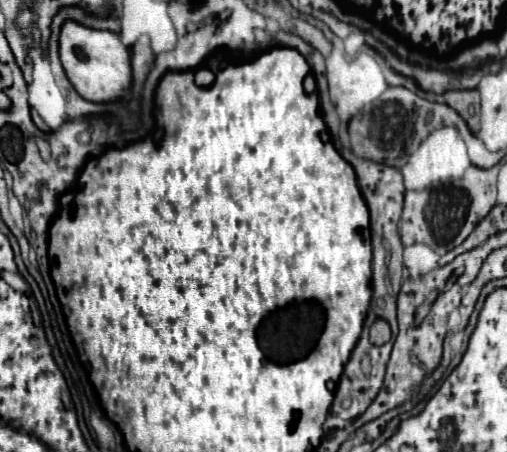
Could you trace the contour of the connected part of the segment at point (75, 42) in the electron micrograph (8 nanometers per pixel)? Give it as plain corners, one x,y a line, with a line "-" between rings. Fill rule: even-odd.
66,21
60,33
60,59
74,89
92,103
116,101
132,87
130,51
112,31
94,31
74,21

